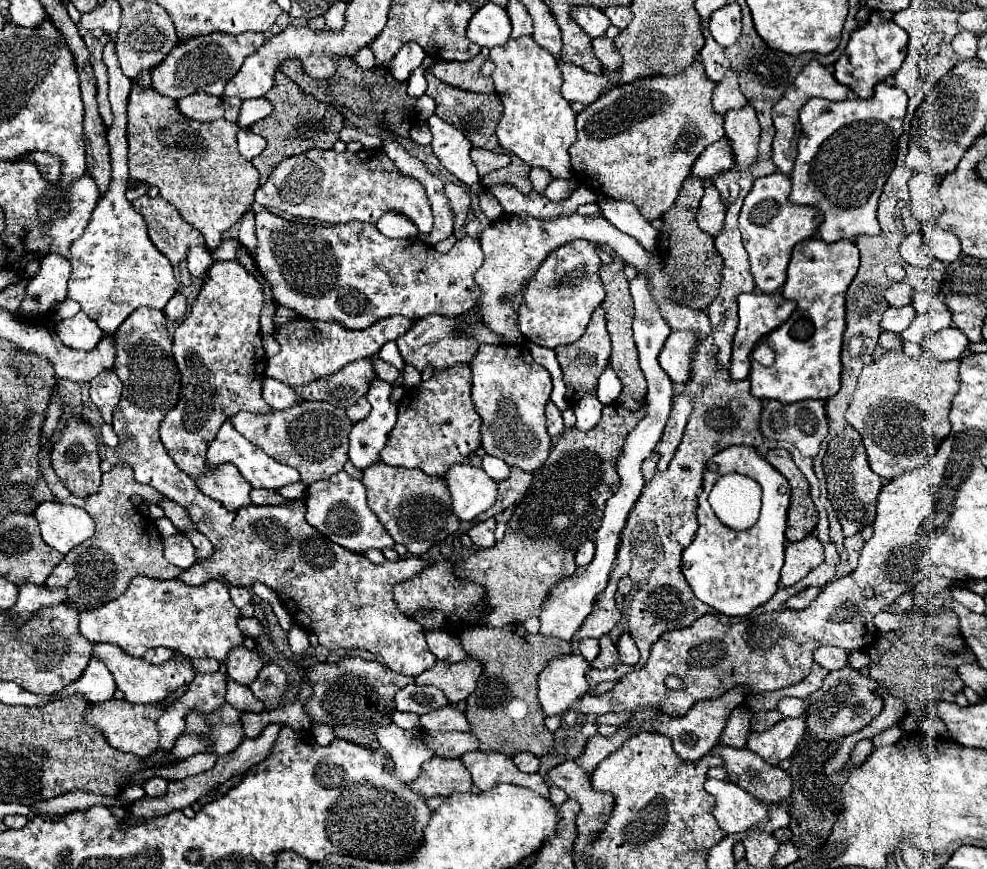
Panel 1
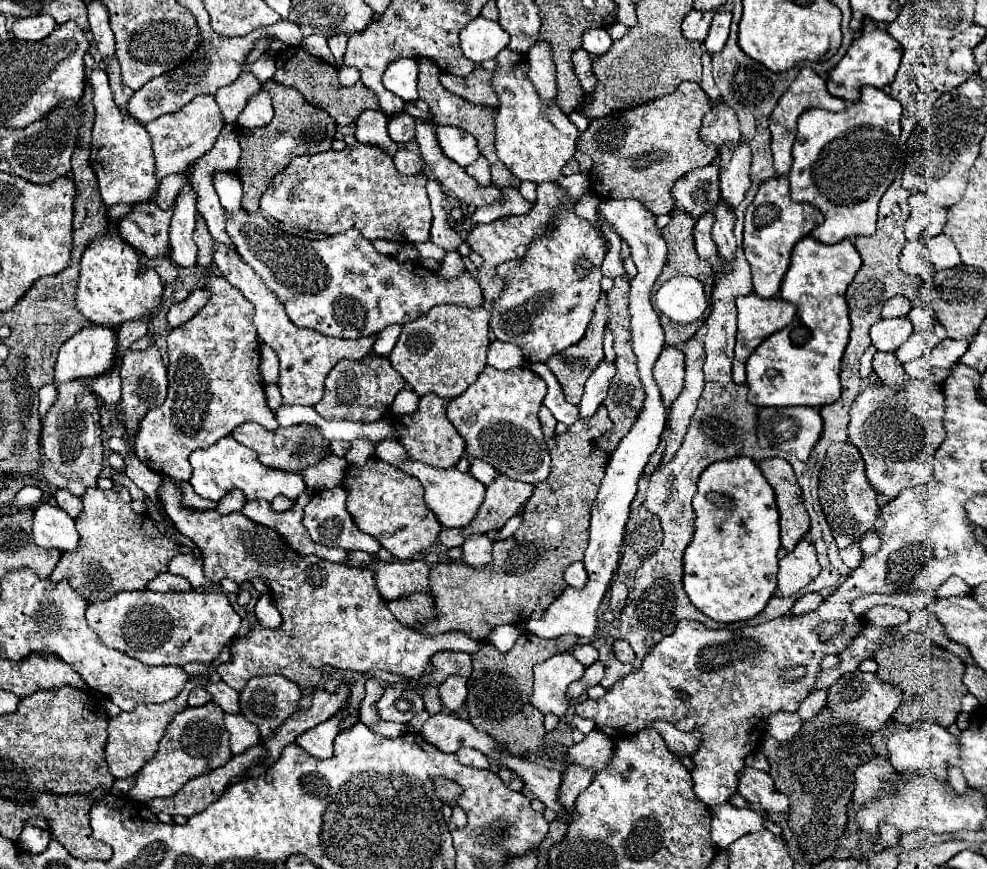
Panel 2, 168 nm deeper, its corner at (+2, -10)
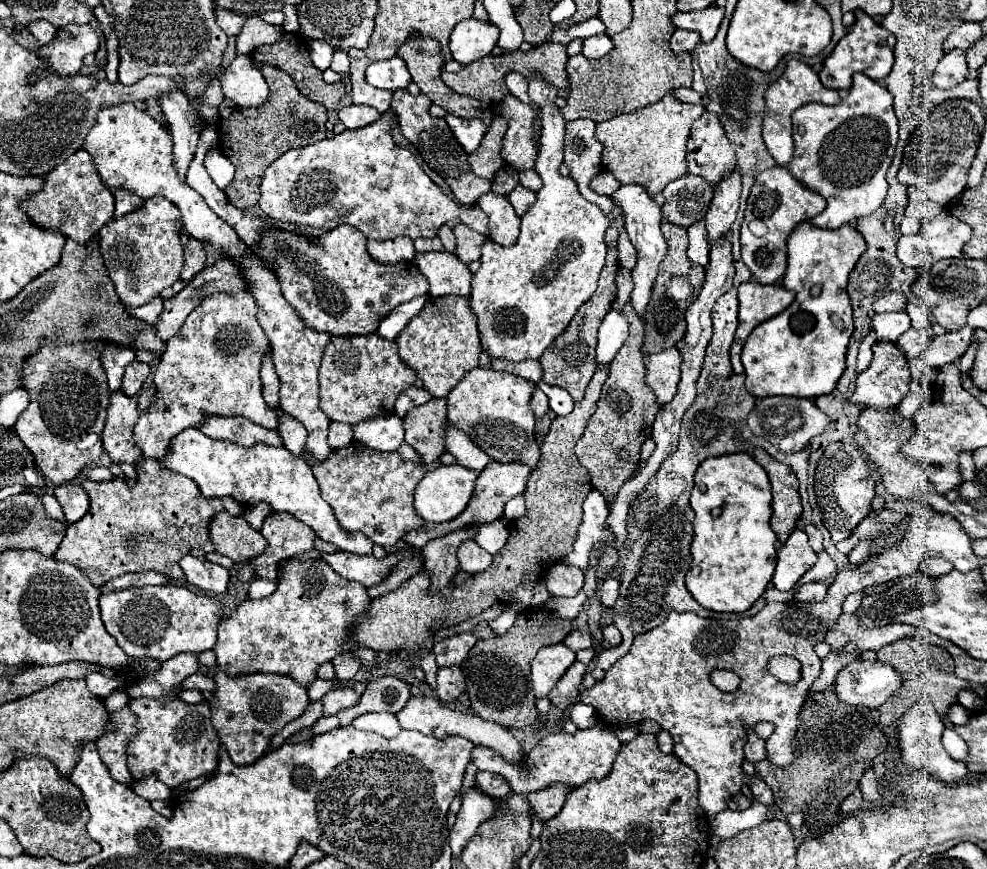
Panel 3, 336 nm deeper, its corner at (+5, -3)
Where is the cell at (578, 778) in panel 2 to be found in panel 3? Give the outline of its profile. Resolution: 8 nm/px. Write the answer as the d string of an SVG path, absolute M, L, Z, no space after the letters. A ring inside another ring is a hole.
M551 785L549 789L543 789L541 793L531 793L527 799L531 803L531 809L539 821L547 821L555 817L567 797L569 789L561 789L561 785Z

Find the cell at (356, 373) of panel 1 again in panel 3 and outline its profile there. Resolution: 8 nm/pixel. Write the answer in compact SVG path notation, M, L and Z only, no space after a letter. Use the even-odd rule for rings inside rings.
M377 333L333 337L323 351L319 367L321 409L331 421L361 423L371 417L389 417L395 413L395 401L401 391L417 383L417 375L397 355L397 341L383 339Z

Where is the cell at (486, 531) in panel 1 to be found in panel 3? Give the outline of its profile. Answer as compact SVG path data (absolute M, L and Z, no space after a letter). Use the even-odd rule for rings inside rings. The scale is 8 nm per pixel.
M465 541L461 547L459 547L459 565L463 571L475 575L475 573L481 573L485 571L491 561L493 561L493 555L487 553L485 549L481 549L475 541Z

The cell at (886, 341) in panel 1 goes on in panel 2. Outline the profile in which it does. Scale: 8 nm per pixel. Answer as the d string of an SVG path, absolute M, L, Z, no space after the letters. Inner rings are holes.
M876 352L874 354L874 372L878 374L880 382L884 382L890 388L902 388L906 382L904 368L894 354Z

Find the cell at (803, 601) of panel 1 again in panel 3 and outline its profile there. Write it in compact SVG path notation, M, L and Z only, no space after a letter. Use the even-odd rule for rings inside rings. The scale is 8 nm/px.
M819 581L807 583L807 585L801 585L801 587L799 587L795 599L797 599L797 601L817 603L817 601L821 601L821 599L827 595L827 589L829 589L829 587L827 587L825 583L819 583Z

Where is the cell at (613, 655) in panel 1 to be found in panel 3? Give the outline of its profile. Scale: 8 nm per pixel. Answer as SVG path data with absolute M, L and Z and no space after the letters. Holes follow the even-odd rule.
M573 663L567 671L565 671L565 675L557 681L557 685L555 685L555 689L551 689L549 691L549 701L555 705L555 707L559 707L559 709L569 709L571 705L575 705L577 703L577 697L579 697L579 693L581 693L581 679L583 679L583 675L585 675L585 671L587 671L587 667L583 665L583 663Z

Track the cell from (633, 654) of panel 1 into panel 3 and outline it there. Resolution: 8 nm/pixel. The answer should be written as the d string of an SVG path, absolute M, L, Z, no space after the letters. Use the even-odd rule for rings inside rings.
M613 625L603 627L603 647L615 647L621 643L621 633Z

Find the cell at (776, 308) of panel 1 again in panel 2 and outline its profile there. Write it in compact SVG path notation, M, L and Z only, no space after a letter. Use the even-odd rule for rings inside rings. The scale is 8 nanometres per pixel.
M748 294L748 296L740 296L736 298L736 306L738 306L738 338L736 338L736 356L734 356L734 368L732 368L732 378L736 384L744 384L746 382L746 360L750 358L750 354L774 332L780 332L782 328L786 328L794 316L796 316L796 308L790 302L784 302L782 298L760 298L756 294Z

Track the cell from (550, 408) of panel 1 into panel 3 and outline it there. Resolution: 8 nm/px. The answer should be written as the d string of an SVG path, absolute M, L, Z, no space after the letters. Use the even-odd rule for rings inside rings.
M535 387L533 395L531 395L531 409L535 413L535 417L543 417L547 411L549 411L549 403L547 403L547 395Z

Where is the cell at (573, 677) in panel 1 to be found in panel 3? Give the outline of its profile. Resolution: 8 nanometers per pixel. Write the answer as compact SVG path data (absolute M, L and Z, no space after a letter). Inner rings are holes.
M563 643L541 647L531 663L531 681L535 689L535 697L547 697L547 693L555 687L561 675L573 665L575 653Z

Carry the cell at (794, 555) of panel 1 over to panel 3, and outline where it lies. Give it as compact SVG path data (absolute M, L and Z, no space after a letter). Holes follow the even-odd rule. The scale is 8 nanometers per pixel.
M795 529L789 539L777 551L777 567L773 573L773 585L779 591L789 591L803 573L807 573L817 561L817 553L807 541L807 533Z

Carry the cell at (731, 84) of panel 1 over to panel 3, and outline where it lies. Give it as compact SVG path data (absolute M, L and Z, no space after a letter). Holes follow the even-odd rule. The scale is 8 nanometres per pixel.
M705 111L691 125L687 141L687 173L701 175L713 187L735 169L735 149L727 141L715 113Z

